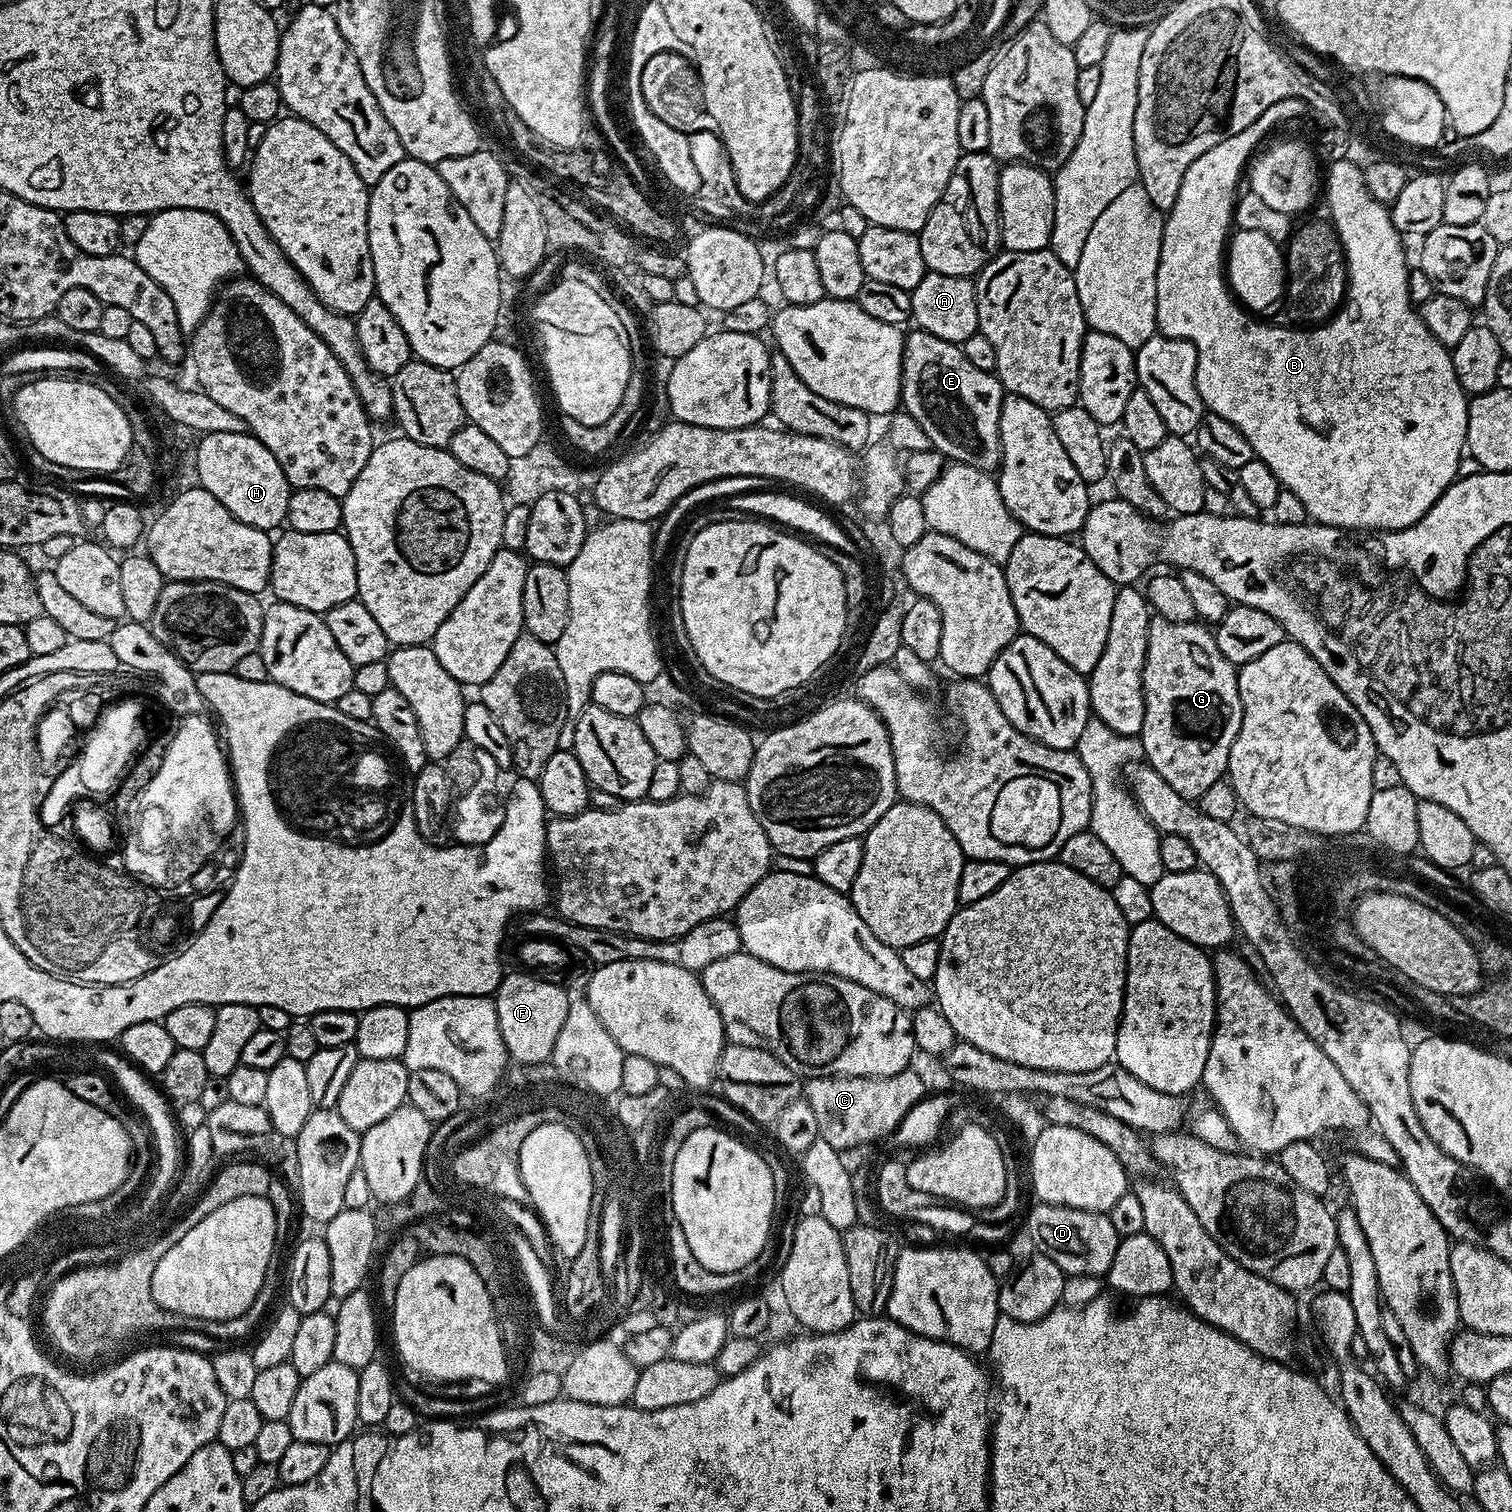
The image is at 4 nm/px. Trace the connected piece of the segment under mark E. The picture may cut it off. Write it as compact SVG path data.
M923 330L909 331L904 338L904 357L902 358L902 382L900 383L900 402L903 411L910 414L910 418L914 418L914 422L918 422L918 426L922 426L922 430L926 434L929 445L935 451L940 452L949 461L957 464L964 464L967 468L977 468L985 474L992 474L1000 467L1000 411L1002 410L1002 402L1006 393L1003 384L1000 383L999 376L991 372L983 372L978 370L978 366L973 366L971 362L966 362L966 354L963 347L959 344L951 344L942 338L938 338L934 334Z

